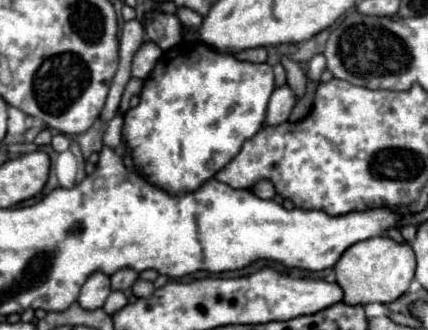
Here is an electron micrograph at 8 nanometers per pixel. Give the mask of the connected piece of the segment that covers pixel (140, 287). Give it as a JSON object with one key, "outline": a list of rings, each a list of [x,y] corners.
{"outline":[[[137,280],[135,284],[133,284],[133,294],[137,296],[137,298],[149,298],[151,294],[153,294],[153,290],[155,290],[155,286],[153,286],[153,282],[149,282],[149,280]]]}

